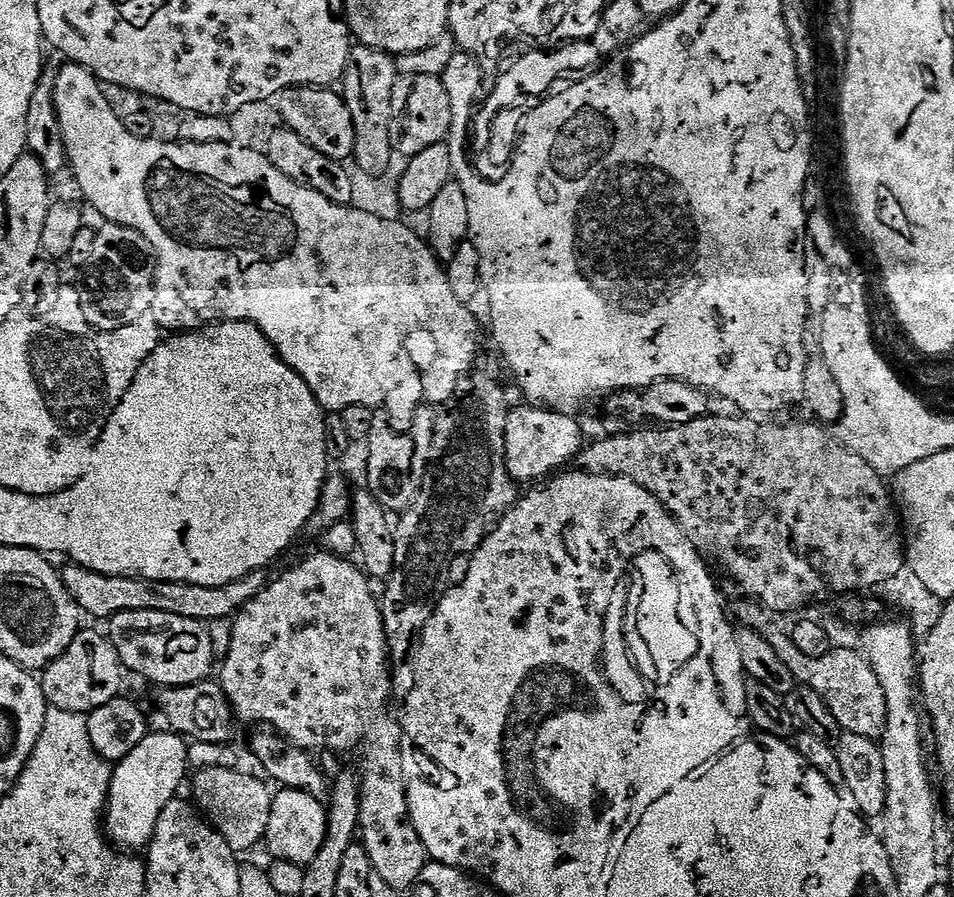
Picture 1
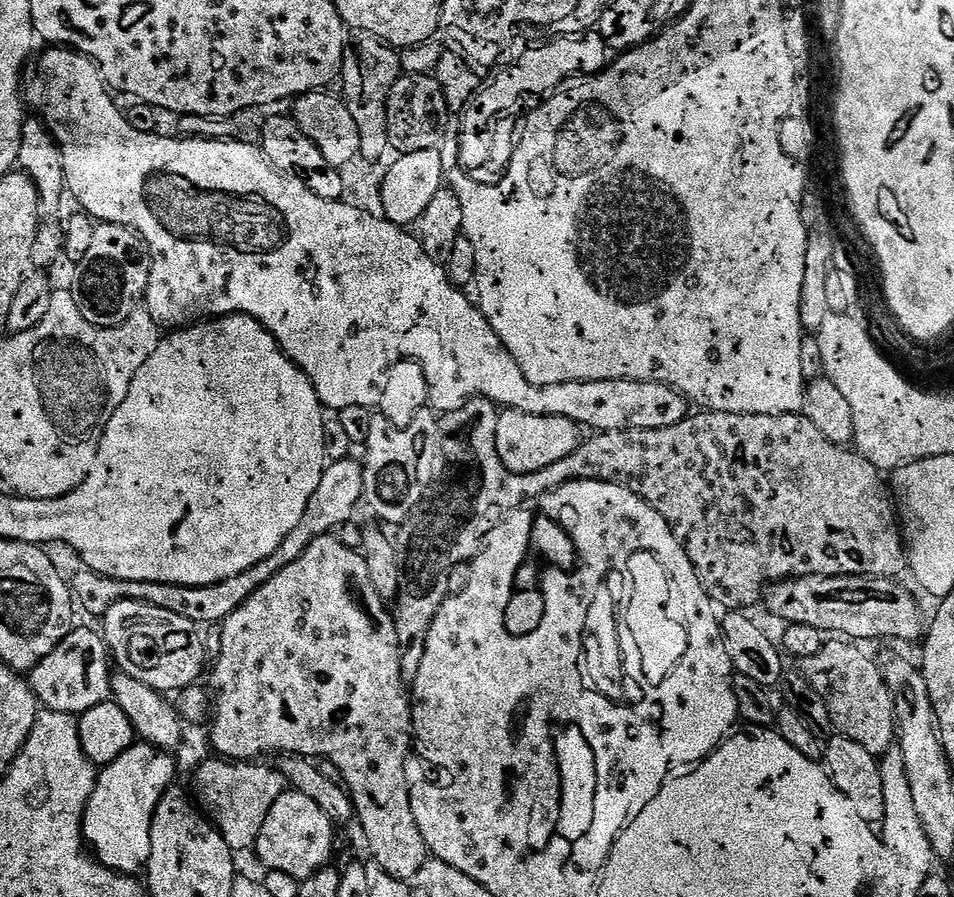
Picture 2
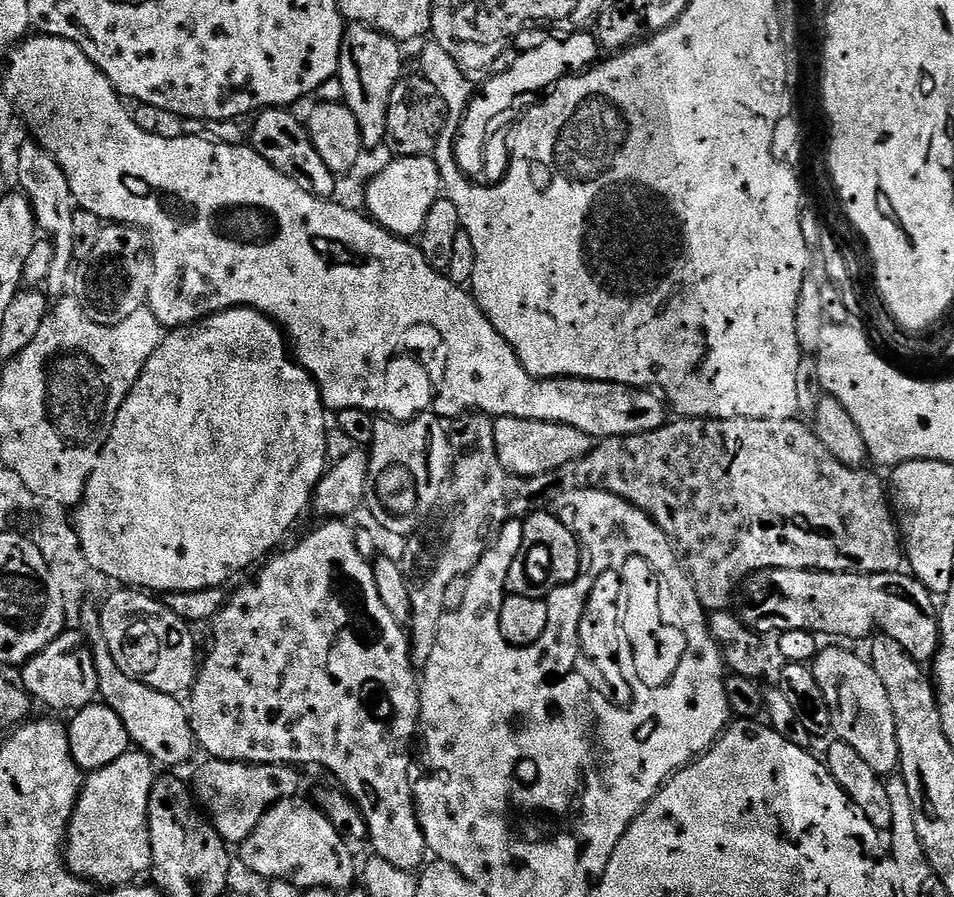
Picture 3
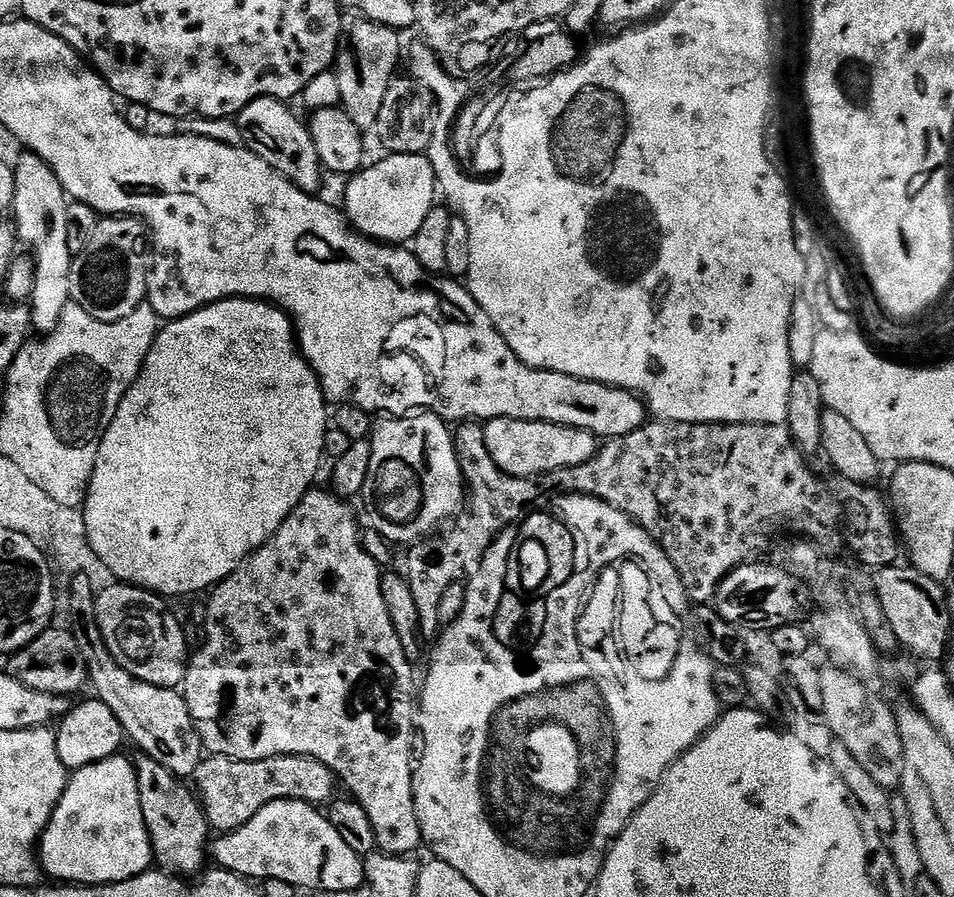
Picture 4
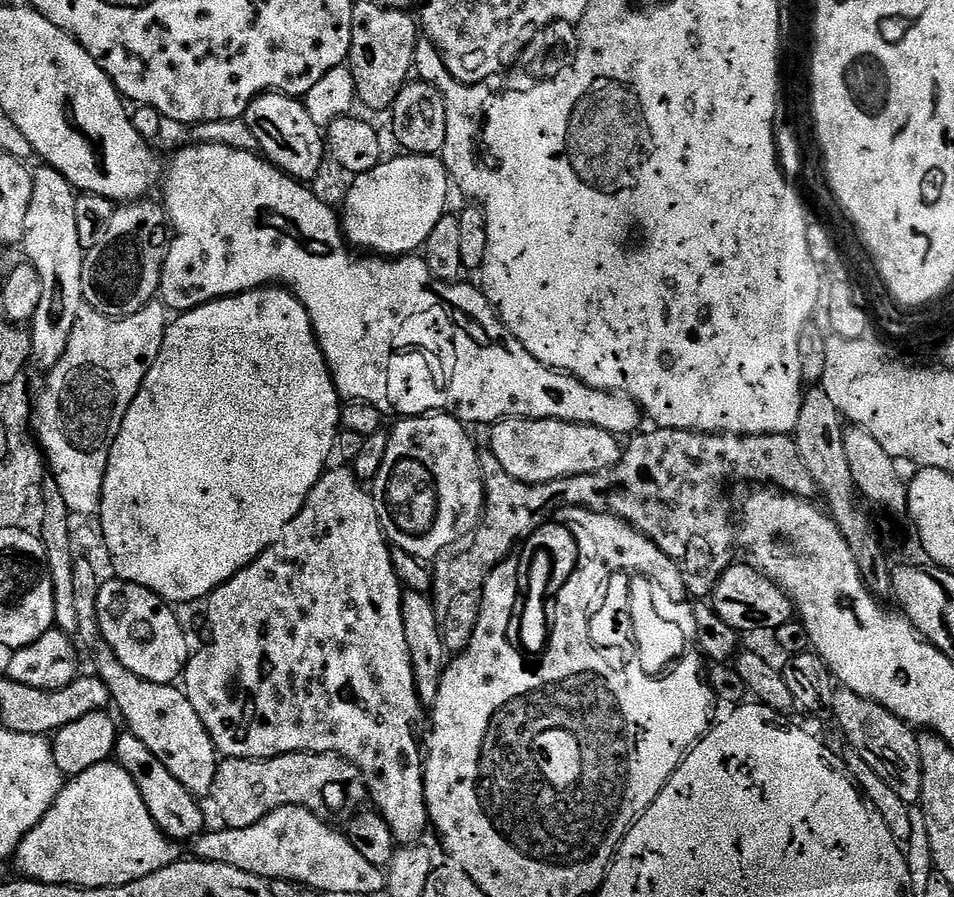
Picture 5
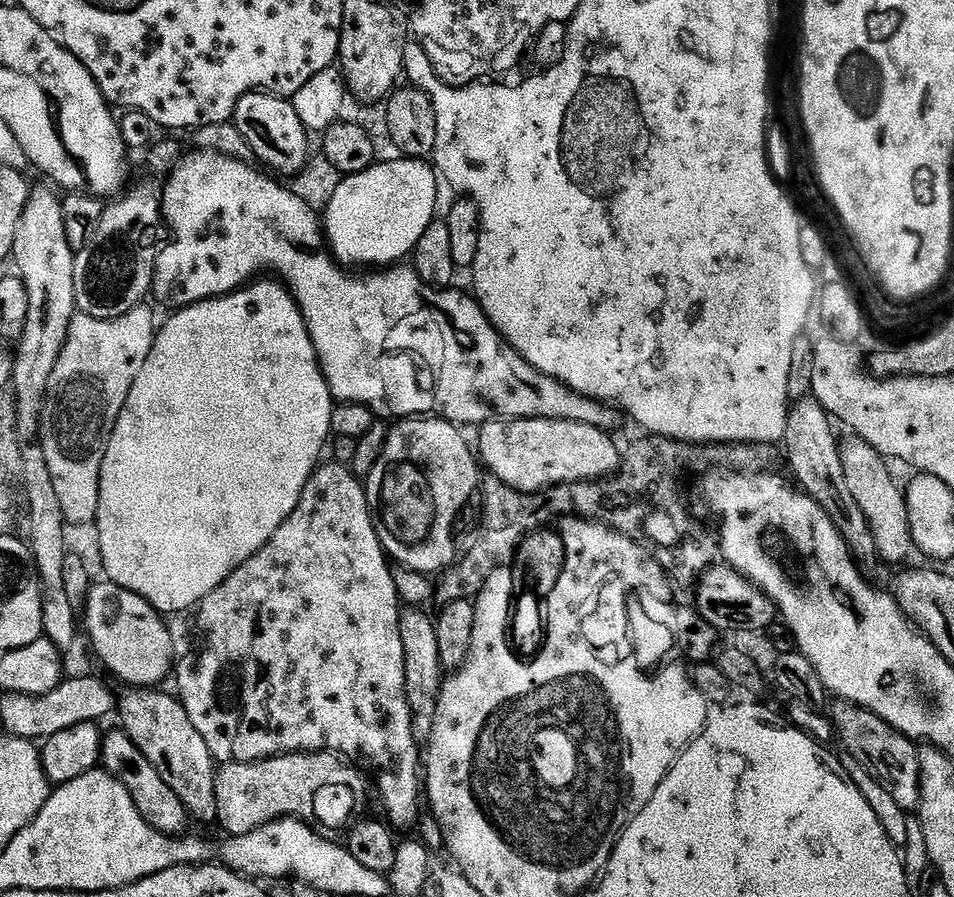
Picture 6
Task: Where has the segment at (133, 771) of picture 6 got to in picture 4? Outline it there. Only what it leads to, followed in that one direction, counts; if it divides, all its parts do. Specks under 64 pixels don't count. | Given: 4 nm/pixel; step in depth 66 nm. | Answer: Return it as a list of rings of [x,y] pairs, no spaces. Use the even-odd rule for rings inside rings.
[[[140,758],[135,761],[135,768],[138,773],[138,795],[140,798],[140,805],[144,811],[144,821],[148,827],[148,833],[152,836],[152,846],[157,857],[160,856],[165,860],[168,865],[171,866],[177,873],[185,874],[184,872],[196,872],[199,873],[200,867],[204,864],[204,854],[206,858],[206,849],[210,844],[210,837],[208,838],[208,832],[210,833],[210,825],[207,816],[204,814],[204,810],[201,801],[198,799],[197,793],[193,791],[191,787],[188,788],[181,777],[174,775],[170,770],[166,770],[161,766],[157,760],[150,760],[147,758]]]

